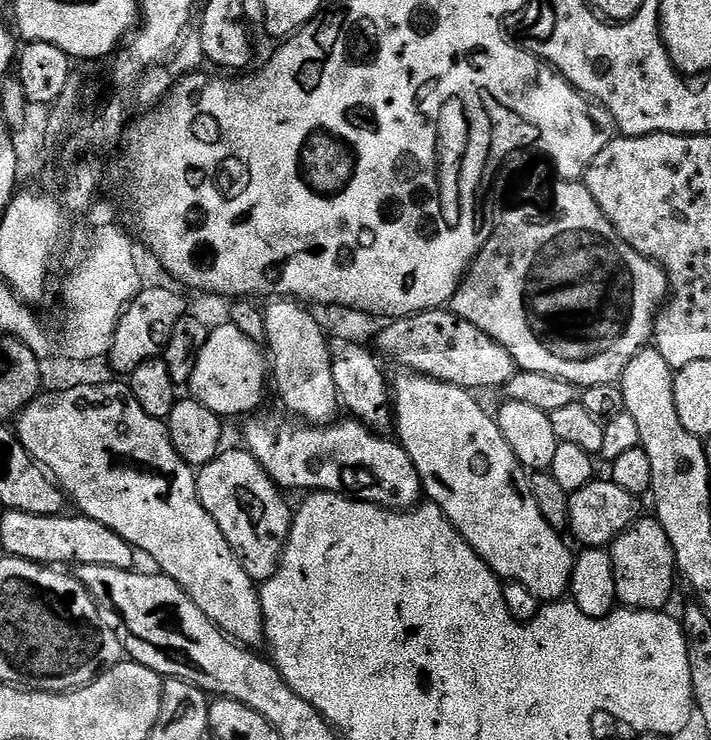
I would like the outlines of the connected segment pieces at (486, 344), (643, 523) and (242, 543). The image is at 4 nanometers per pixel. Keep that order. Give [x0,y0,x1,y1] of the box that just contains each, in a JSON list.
[[375,310,517,390],[610,520,678,612],[196,450,294,582]]

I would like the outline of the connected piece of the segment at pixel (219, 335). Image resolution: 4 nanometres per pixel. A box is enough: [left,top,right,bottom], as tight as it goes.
[190,322,270,418]

